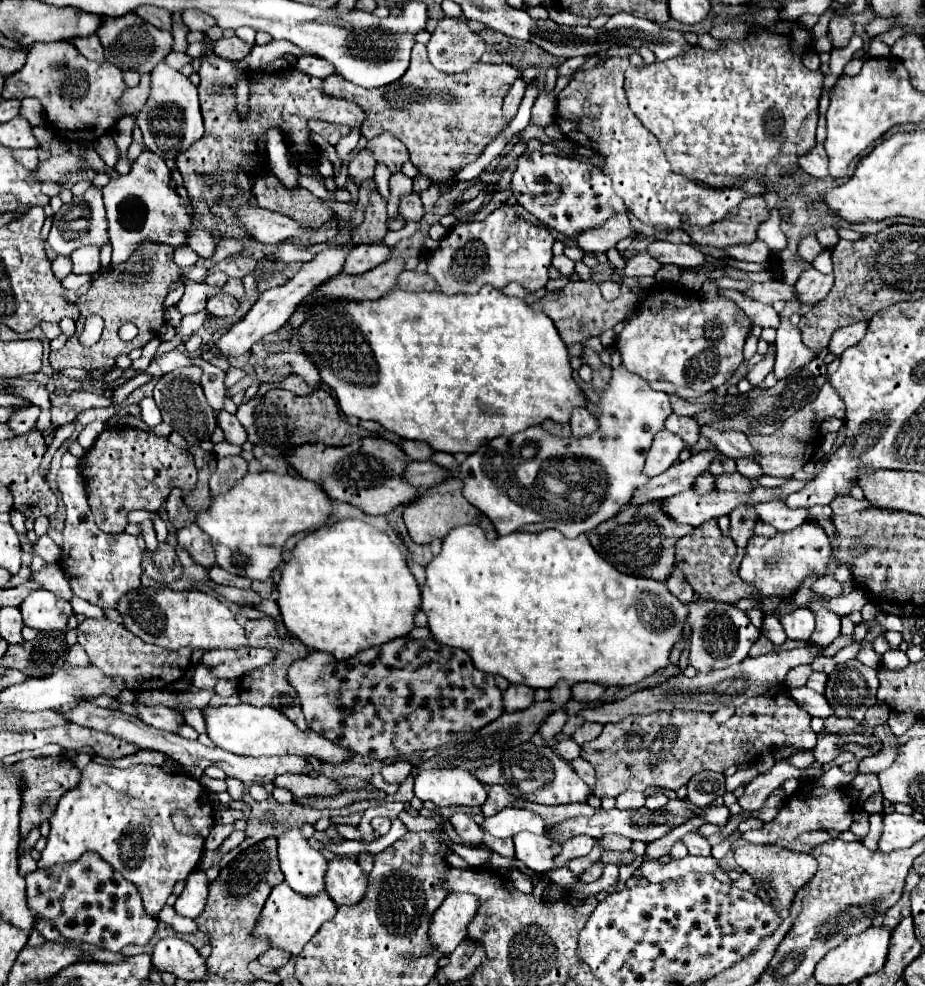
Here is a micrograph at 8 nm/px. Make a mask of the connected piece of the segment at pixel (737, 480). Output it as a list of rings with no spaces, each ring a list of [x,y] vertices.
[[[734,472],[734,474],[720,474],[714,480],[716,480],[716,488],[718,490],[730,490],[730,492],[736,492],[736,490],[752,490],[748,478],[744,478],[738,472]]]

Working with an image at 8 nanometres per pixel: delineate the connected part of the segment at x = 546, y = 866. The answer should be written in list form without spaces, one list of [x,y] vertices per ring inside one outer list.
[[[520,832],[514,836],[516,858],[524,862],[534,872],[548,872],[554,868],[554,856],[560,852],[560,844],[548,836],[534,836],[530,832]]]

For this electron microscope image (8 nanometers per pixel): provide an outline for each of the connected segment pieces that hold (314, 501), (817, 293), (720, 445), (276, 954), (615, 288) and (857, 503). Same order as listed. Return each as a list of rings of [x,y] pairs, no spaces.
[[[248,472],[228,492],[212,496],[210,506],[196,514],[196,524],[210,536],[216,564],[230,574],[266,580],[282,564],[286,540],[296,532],[310,532],[328,522],[330,498],[304,478],[276,472]]]
[[[808,268],[800,274],[794,290],[802,304],[820,302],[834,286],[834,274],[822,274],[816,268]]]
[[[700,424],[700,436],[706,436],[724,456],[730,456],[734,460],[746,458],[756,454],[748,442],[748,438],[742,432],[736,430],[714,430],[708,424]]]
[[[270,948],[270,950],[266,950],[262,956],[258,956],[258,960],[260,960],[260,964],[268,966],[270,970],[278,970],[278,968],[282,968],[282,966],[290,960],[290,954],[286,956],[284,950],[280,950],[280,948]]]
[[[604,280],[604,282],[600,284],[600,290],[602,290],[602,296],[604,296],[606,300],[612,300],[612,298],[616,298],[616,296],[620,294],[620,286],[618,286],[614,280]]]
[[[836,496],[836,500],[832,500],[832,510],[834,514],[840,514],[840,516],[848,516],[848,514],[856,514],[856,512],[864,512],[868,508],[876,508],[872,502],[868,502],[866,498],[864,500],[856,500],[852,496]]]

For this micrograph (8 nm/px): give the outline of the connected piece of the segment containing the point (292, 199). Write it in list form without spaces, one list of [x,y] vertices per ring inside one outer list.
[[[274,174],[257,177],[252,192],[258,207],[290,216],[306,230],[320,228],[334,216],[324,200],[316,198],[306,188],[290,190],[282,186]]]

